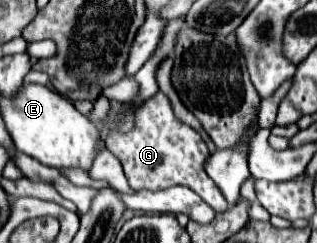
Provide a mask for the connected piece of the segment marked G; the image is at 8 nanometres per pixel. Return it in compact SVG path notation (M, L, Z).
M163 92L141 104L135 110L135 128L127 134L111 134L107 138L107 148L121 162L125 178L133 190L155 192L181 184L199 194L215 212L223 212L229 208L221 190L203 170L203 162L209 154L207 144L191 126L175 118L171 102Z

